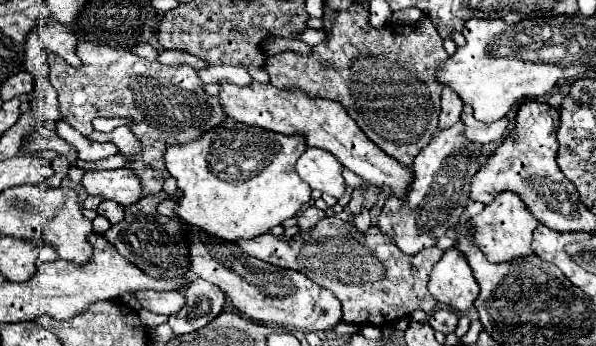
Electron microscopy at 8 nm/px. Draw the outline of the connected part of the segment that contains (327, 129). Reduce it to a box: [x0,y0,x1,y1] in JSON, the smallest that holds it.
[219,82,411,198]

